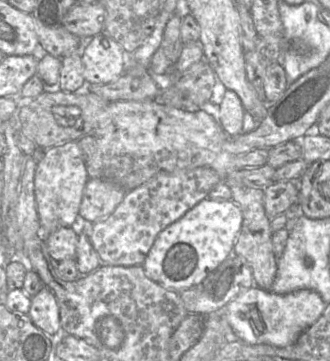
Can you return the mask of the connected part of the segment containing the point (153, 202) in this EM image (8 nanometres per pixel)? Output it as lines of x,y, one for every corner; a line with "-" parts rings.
197,167
159,172
141,186
126,191
122,202
106,219
84,224
84,231
98,253
101,265
142,265
159,233
208,198
211,189
219,182
222,178
215,170

